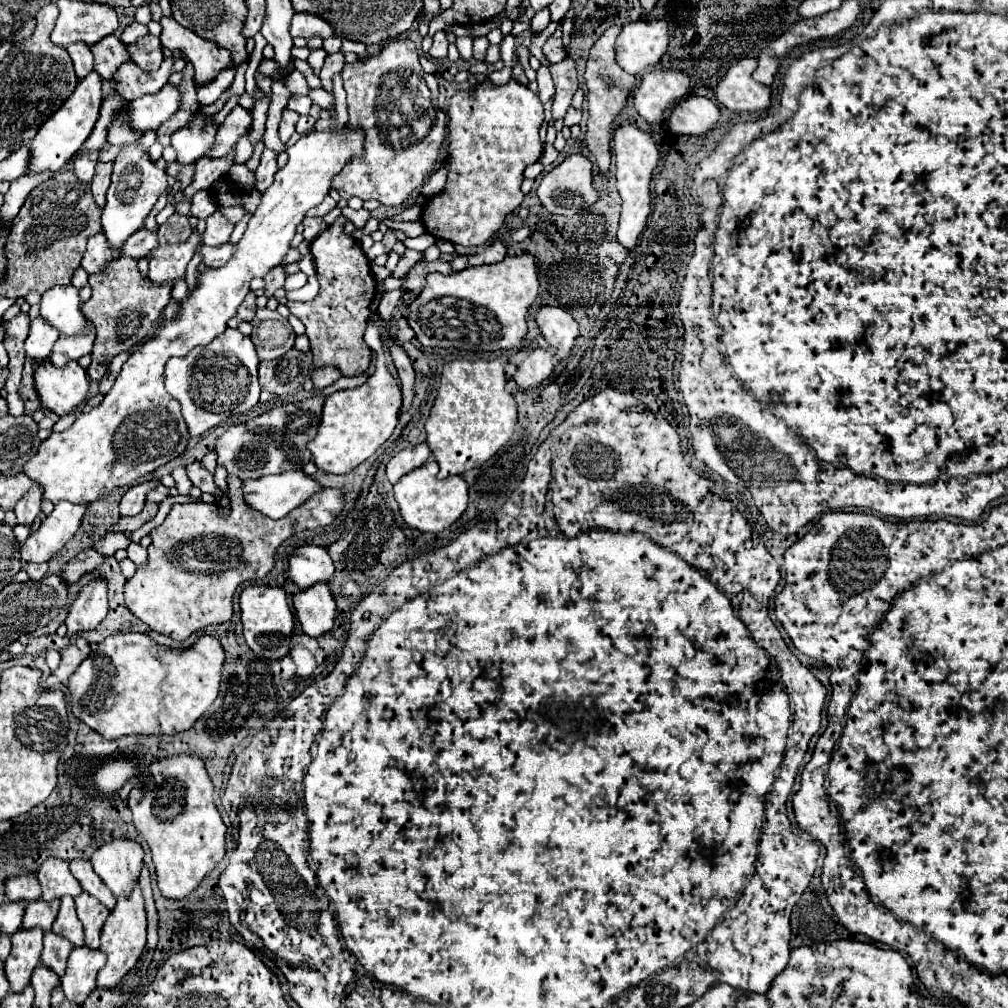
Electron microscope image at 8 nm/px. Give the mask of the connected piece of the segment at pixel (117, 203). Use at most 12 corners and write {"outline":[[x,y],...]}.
{"outline":[[123,109],[107,141],[113,161],[103,233],[113,249],[143,229],[167,187],[165,171],[135,147]]}

